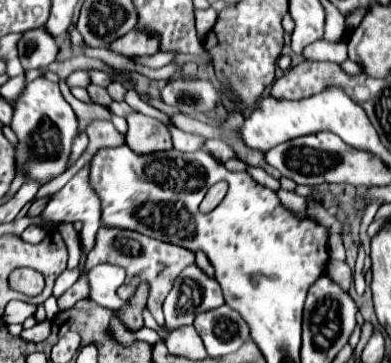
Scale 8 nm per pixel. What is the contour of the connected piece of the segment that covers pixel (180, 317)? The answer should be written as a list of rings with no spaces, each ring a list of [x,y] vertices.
[[[196,264],[182,270],[174,280],[170,294],[164,300],[164,326],[152,326],[160,340],[168,338],[174,328],[194,322],[194,316],[206,310],[214,310],[224,304],[220,284],[216,278],[208,278]]]

